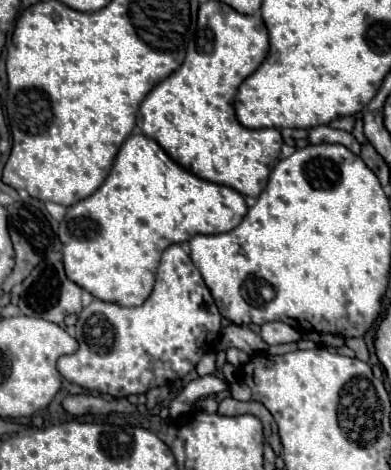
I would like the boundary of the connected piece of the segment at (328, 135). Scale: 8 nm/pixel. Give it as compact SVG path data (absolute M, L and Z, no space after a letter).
M321 125L321 127L311 129L309 131L309 141L311 143L341 143L349 151L353 151L355 155L359 155L359 149L361 149L361 145L357 143L357 139L351 133L339 131L339 129L331 129L327 125Z

